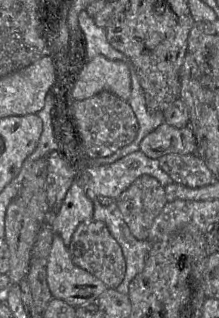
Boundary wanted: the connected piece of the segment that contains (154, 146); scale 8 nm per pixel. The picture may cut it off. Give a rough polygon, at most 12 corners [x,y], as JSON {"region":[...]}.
{"region":[[164,122],[144,137],[140,151],[151,159],[195,154],[191,126]]}

